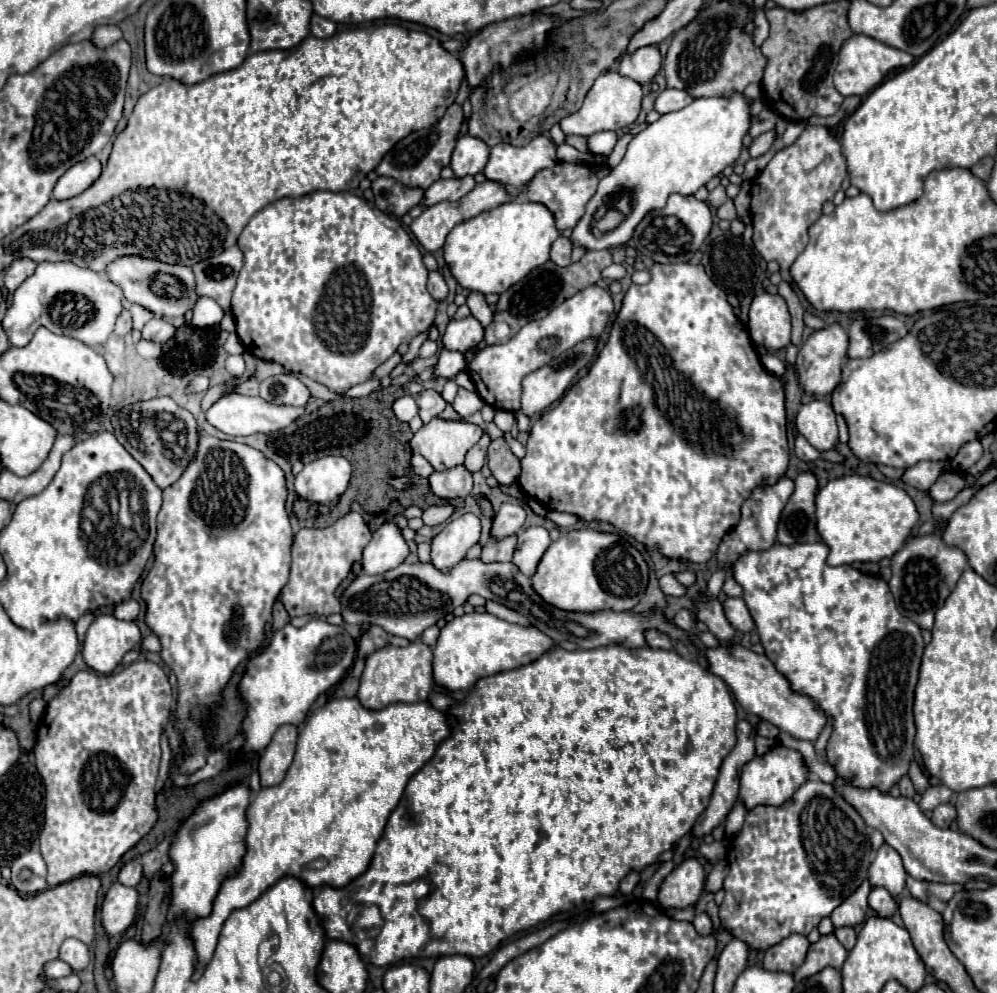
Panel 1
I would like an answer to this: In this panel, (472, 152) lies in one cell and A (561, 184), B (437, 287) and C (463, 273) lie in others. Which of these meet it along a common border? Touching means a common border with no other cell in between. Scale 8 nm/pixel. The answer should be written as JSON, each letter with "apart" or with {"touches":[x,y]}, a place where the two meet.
{"A":"apart","B":"apart","C":"apart"}

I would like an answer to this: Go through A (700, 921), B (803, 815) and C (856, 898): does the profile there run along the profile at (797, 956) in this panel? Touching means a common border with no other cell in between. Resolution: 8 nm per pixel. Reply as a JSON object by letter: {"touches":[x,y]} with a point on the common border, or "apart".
{"A":"apart","B":{"touches":[786,937]},"C":"apart"}

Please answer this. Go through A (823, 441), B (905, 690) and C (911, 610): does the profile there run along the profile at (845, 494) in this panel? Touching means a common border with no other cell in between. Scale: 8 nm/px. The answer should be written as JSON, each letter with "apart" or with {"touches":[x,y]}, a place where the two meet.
{"A":"apart","B":{"touches":[827,556]},"C":{"touches":[903,545]}}

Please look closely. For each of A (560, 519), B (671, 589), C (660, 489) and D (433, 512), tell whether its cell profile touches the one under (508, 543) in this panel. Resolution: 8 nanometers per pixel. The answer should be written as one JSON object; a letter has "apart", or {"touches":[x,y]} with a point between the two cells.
{"A":"apart","B":"apart","C":"apart","D":"apart"}

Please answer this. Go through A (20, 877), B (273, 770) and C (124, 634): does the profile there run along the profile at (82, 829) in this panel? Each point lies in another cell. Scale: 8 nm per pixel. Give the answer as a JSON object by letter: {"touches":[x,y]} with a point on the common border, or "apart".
{"A":{"touches":[45,866]},"B":"apart","C":{"touches":[98,672]}}

